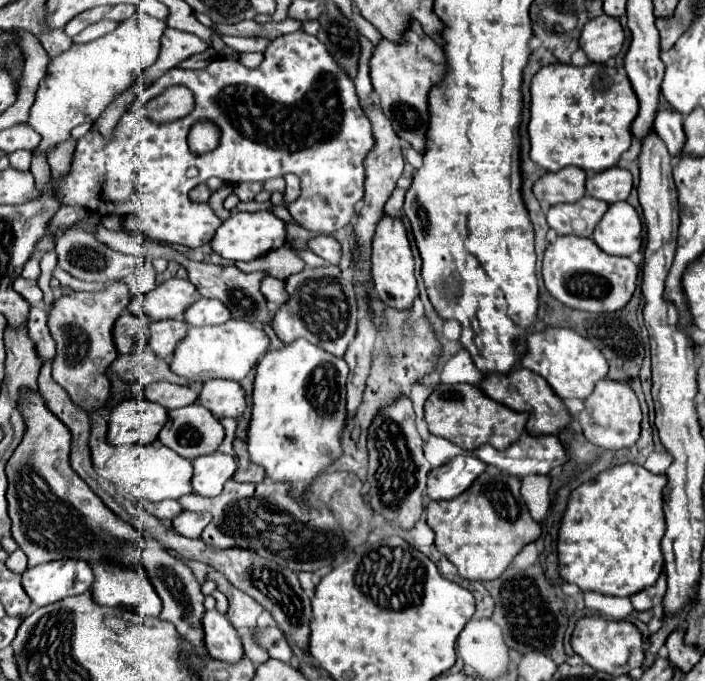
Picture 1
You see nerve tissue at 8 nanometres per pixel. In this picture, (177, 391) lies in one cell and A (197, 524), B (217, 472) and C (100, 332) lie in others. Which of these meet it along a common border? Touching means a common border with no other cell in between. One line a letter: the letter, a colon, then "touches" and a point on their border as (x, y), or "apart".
A: apart
B: apart
C: apart

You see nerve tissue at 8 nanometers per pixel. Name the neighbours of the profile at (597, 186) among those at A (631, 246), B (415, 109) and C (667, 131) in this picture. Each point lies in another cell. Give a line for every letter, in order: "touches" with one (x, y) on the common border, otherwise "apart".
A: touches (618, 201)
B: apart
C: apart

